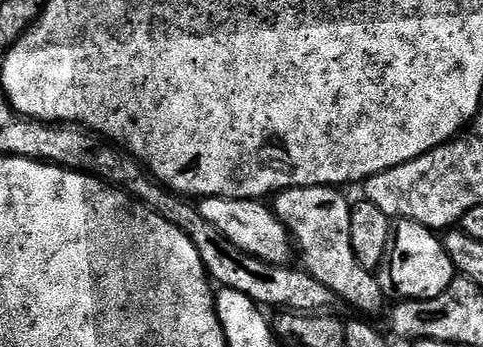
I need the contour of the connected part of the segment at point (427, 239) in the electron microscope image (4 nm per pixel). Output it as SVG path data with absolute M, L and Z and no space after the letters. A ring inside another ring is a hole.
M410 219L396 220L389 240L389 253L379 271L379 278L394 300L439 297L451 285L455 268L438 232Z

